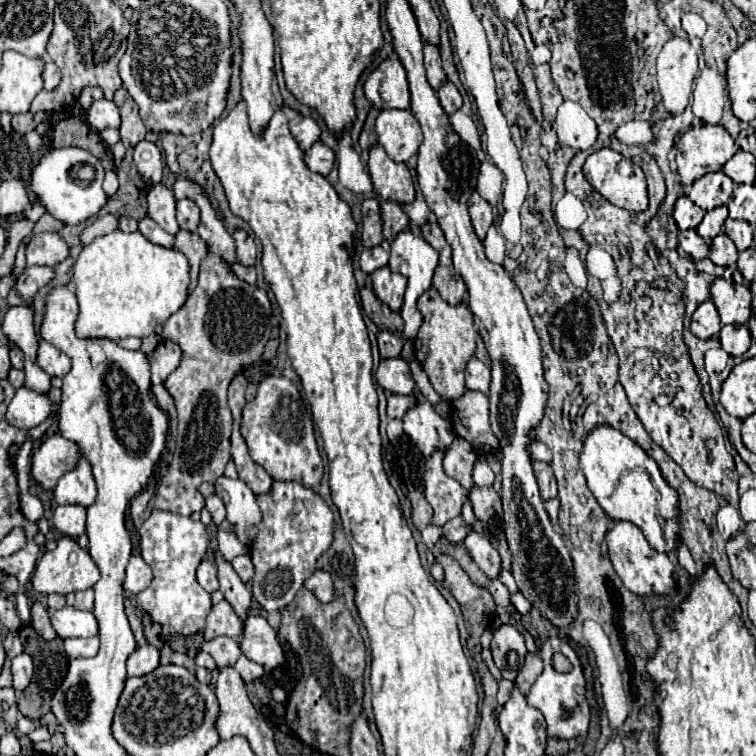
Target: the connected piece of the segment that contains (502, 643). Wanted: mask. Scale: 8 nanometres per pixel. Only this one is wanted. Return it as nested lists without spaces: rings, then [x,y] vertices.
[[[502,625],[494,633],[490,649],[492,649],[496,667],[502,671],[502,677],[508,681],[514,681],[518,671],[524,667],[524,657],[526,657],[522,635],[514,627]]]

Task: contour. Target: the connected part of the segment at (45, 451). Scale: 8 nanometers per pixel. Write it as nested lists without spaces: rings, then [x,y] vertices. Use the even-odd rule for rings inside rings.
[[[60,433],[44,439],[32,455],[32,475],[44,489],[54,489],[56,481],[76,465],[78,445]]]

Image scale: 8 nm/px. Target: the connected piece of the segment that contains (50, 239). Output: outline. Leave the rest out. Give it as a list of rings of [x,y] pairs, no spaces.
[[[40,233],[34,235],[26,249],[26,265],[48,265],[54,267],[70,255],[70,247],[58,233]]]

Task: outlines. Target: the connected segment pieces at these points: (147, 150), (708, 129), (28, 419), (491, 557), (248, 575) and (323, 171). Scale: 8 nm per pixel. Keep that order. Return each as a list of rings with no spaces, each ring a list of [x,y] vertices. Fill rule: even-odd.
[[[147,140],[138,143],[134,148],[133,160],[144,181],[160,183],[164,161],[162,161],[162,151],[154,143]]]
[[[722,125],[690,127],[676,141],[676,163],[682,185],[692,185],[704,173],[722,171],[738,145]]]
[[[20,387],[8,405],[6,421],[20,429],[32,429],[38,427],[42,421],[46,421],[52,413],[52,401],[44,393],[36,393],[34,389]]]
[[[470,531],[464,539],[464,547],[468,549],[468,553],[472,555],[472,559],[476,561],[476,565],[490,577],[498,577],[500,573],[500,555],[496,549],[492,549],[490,541],[486,537],[482,537],[476,531]]]
[[[234,559],[232,565],[234,565],[238,577],[240,577],[244,583],[248,583],[248,581],[254,577],[254,565],[252,565],[250,559]]]
[[[316,141],[308,151],[306,151],[306,165],[320,173],[320,175],[328,175],[332,165],[334,165],[334,151],[330,147],[326,147],[322,141]]]

